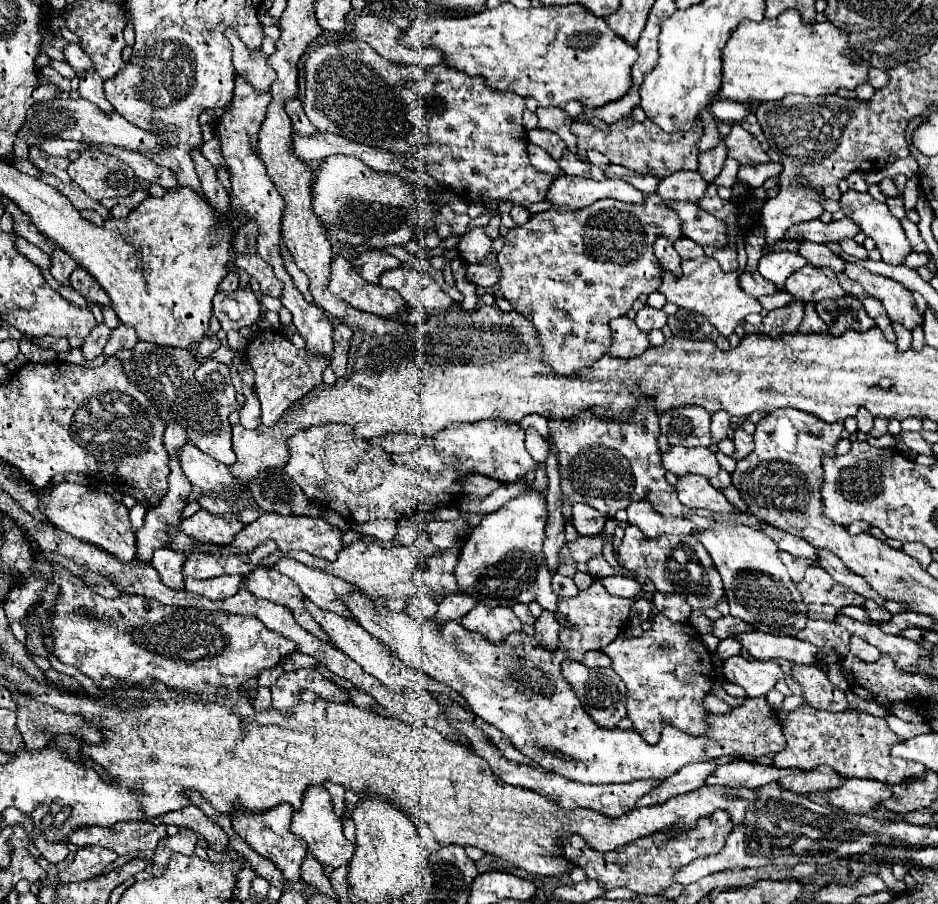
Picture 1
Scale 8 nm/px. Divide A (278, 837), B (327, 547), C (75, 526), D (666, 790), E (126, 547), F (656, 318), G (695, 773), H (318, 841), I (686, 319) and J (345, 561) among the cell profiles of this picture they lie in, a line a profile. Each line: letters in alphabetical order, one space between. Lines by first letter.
A
B
C E
D G
F
H
I
J

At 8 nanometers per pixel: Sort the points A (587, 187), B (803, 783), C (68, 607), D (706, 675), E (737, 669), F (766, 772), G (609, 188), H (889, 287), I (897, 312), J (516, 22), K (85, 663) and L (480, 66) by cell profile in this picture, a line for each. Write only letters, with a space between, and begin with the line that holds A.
A G
B
C K
D
E
F
H I
J L

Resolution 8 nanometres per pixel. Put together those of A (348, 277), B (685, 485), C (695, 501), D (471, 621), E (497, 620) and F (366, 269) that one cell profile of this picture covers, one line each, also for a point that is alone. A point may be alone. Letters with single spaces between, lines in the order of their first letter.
A
B C
D E
F

